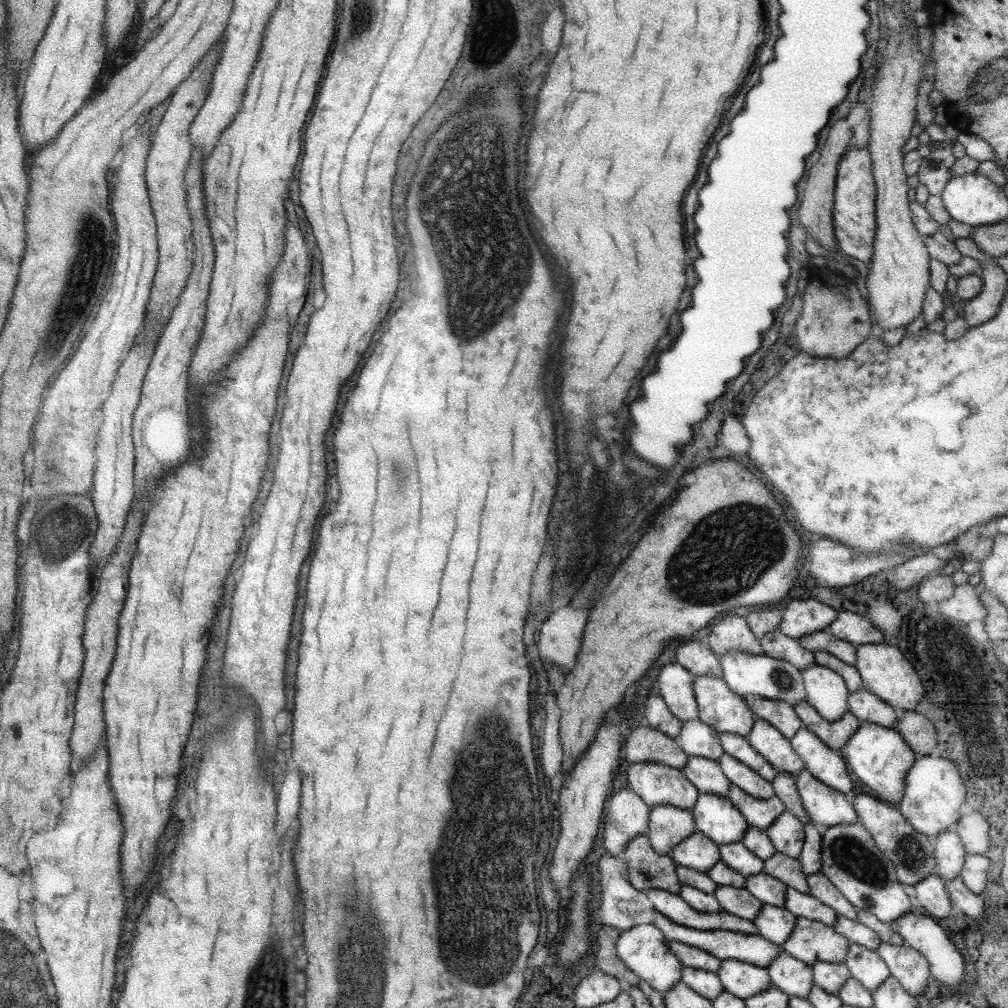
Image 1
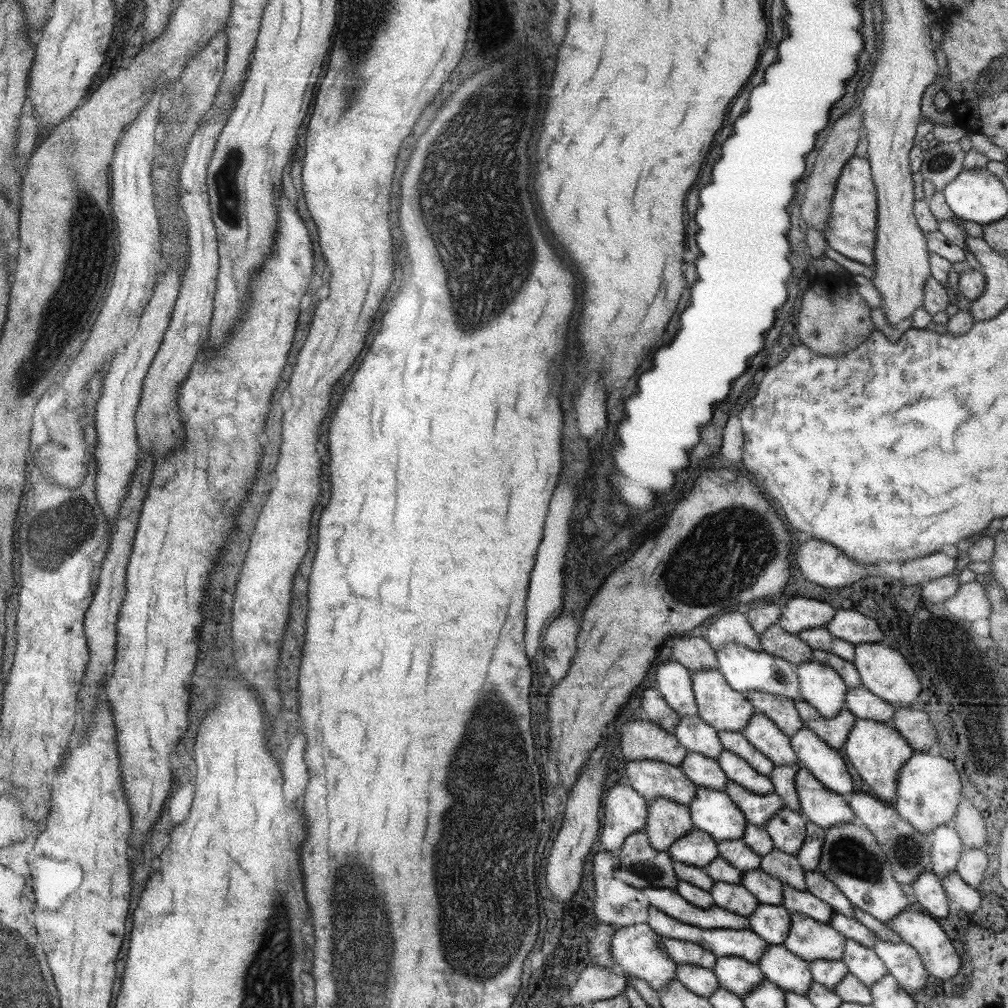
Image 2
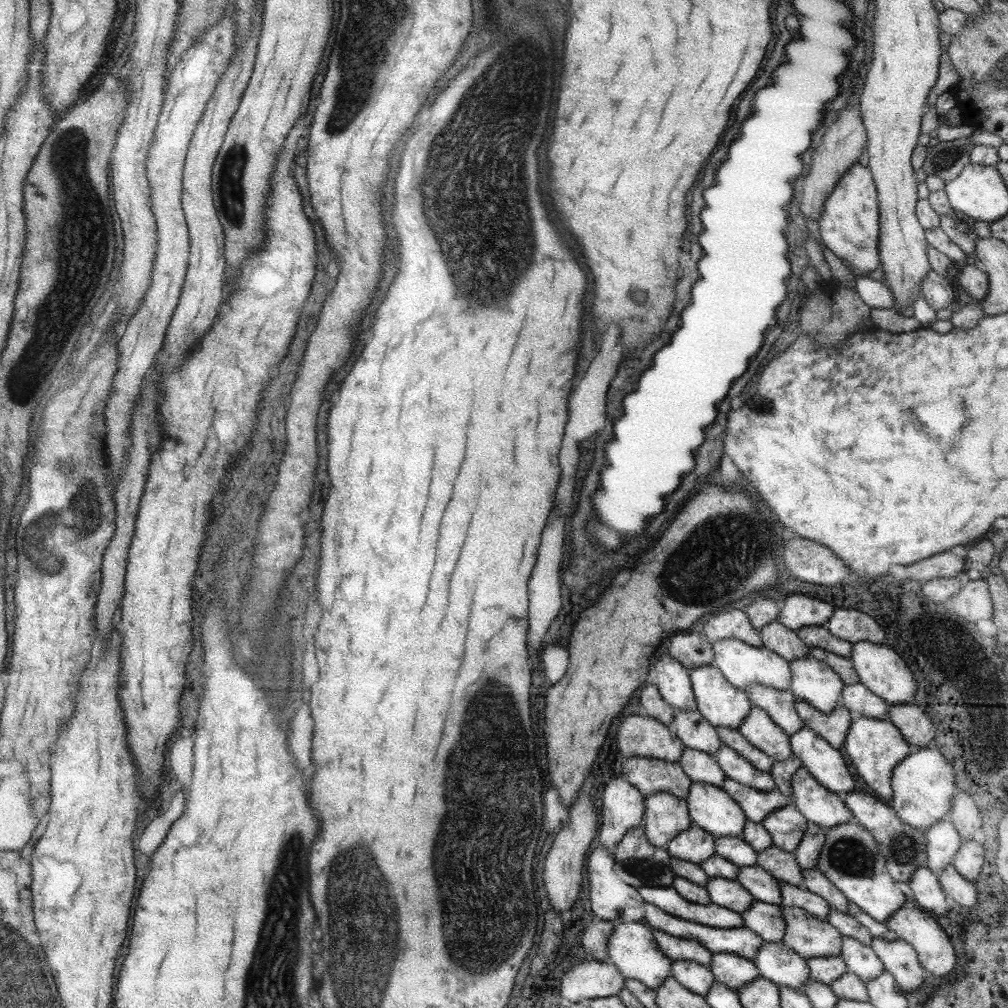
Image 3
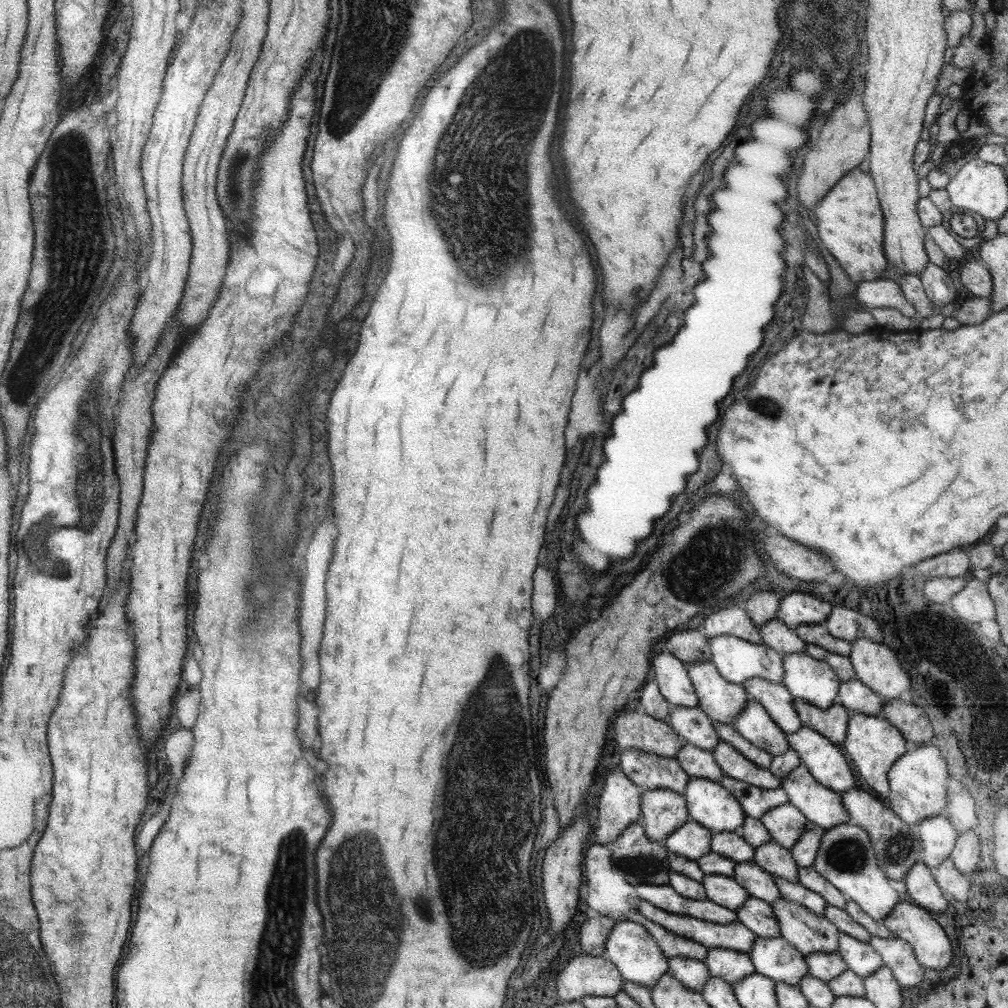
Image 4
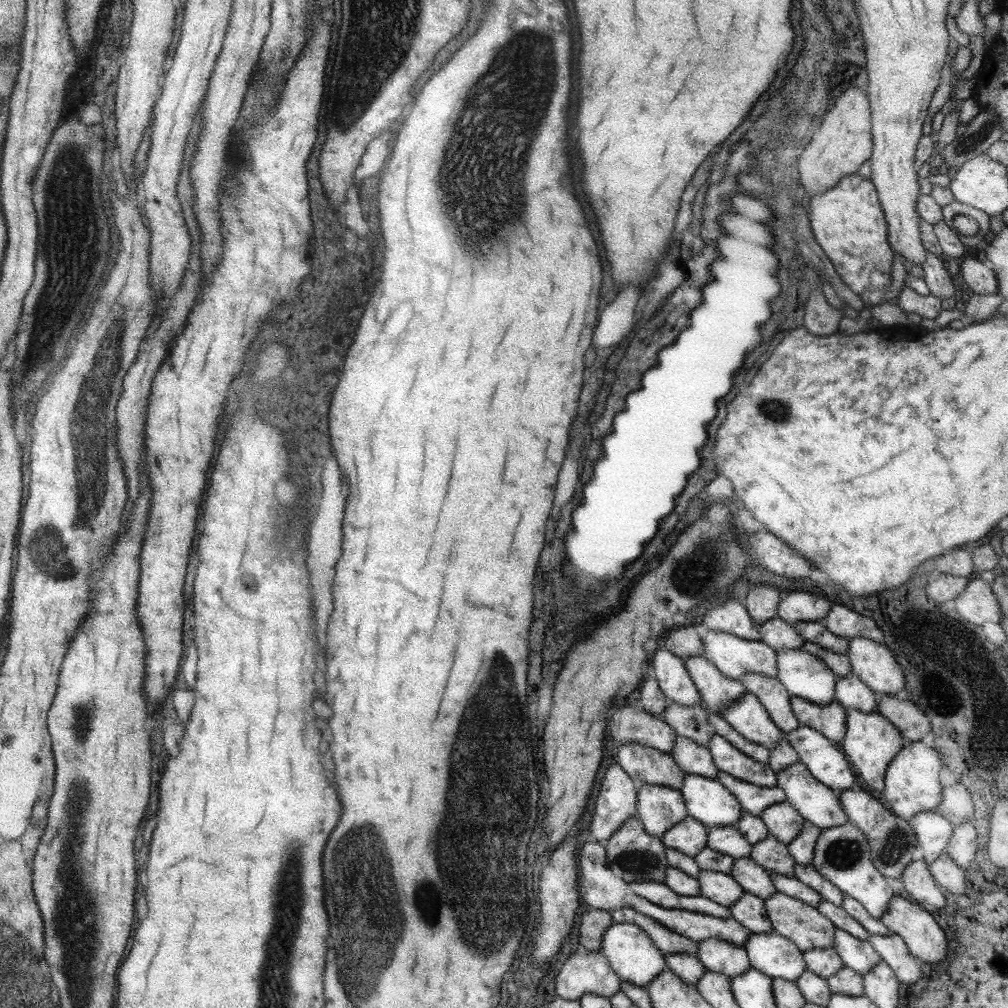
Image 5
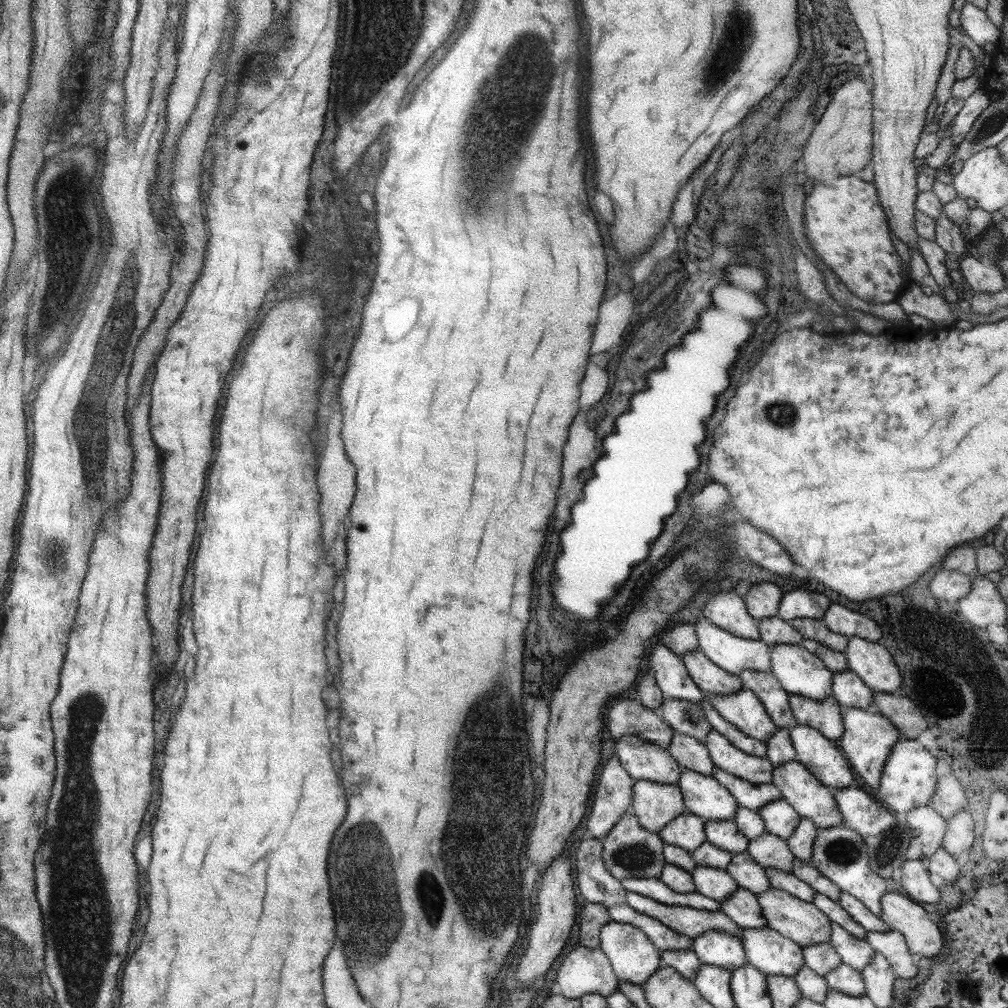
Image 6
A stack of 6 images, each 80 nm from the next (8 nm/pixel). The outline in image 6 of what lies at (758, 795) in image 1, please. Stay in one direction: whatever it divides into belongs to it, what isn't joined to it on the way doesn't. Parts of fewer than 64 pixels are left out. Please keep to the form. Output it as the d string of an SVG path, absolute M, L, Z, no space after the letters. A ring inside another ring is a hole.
M711 730L703 740L715 767L753 784L769 784L774 767L766 756L751 756L735 748L727 738Z

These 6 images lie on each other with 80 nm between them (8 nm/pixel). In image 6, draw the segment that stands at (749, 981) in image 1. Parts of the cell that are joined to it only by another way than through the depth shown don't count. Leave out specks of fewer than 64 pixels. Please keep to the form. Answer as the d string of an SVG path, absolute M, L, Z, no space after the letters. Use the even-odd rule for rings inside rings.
M708 930L691 940L690 949L702 965L712 965L731 972L748 963L742 942L728 932Z

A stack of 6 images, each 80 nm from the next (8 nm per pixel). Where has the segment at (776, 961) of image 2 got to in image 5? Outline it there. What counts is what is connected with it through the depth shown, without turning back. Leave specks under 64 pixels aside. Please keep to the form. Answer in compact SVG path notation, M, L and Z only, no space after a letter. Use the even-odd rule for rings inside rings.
M763 932L747 937L744 944L750 967L769 976L795 982L806 969L802 952L793 942L775 932Z

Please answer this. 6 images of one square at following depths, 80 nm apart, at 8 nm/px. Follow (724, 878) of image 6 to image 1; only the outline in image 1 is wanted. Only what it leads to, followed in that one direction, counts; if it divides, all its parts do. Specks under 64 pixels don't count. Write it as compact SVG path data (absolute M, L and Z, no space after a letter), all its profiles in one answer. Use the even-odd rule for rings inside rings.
M717 886L714 895L723 911L743 920L755 920L758 909L763 905L745 888Z

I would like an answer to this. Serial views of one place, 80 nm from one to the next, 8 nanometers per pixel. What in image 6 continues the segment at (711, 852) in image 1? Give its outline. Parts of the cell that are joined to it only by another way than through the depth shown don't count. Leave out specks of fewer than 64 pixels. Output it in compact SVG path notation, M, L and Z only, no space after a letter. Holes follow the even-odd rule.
M687 810L665 824L657 834L664 844L677 846L689 853L706 841L704 820Z

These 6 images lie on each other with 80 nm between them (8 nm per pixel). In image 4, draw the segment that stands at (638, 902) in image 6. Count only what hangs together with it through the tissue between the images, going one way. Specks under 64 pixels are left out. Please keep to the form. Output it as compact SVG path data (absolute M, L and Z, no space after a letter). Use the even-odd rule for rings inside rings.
M640 900L637 912L667 932L688 938L705 948L726 948L748 954L753 941L758 937L737 920L729 924L715 924L686 914L665 912L644 900Z

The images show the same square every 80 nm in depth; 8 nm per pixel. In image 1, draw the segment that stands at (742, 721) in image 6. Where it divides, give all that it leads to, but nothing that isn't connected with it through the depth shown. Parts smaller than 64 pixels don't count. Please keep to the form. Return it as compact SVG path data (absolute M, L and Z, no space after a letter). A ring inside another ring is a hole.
M761 718L753 720L753 727L746 736L748 743L777 772L797 775L804 769L804 762L793 752L788 738Z

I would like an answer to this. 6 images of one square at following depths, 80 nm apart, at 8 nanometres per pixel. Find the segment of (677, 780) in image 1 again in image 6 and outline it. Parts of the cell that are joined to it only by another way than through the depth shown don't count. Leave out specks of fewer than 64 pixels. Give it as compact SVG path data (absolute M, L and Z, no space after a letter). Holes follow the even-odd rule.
M636 736L613 739L615 755L623 770L635 780L650 780L661 784L676 784L682 767L665 748L645 742Z

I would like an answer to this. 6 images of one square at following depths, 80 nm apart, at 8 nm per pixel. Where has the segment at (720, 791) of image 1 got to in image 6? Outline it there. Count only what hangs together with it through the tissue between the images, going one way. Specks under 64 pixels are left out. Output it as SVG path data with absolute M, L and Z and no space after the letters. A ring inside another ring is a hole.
M673 731L666 751L680 767L698 772L703 776L711 775L715 767L704 743L692 736Z

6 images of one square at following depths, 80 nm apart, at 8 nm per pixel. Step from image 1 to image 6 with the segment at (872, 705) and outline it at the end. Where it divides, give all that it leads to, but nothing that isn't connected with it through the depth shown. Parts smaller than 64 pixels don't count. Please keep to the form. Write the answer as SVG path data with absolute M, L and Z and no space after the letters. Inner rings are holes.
M853 672L833 673L831 680L831 697L841 707L853 707L865 710L873 704L873 692L863 684Z

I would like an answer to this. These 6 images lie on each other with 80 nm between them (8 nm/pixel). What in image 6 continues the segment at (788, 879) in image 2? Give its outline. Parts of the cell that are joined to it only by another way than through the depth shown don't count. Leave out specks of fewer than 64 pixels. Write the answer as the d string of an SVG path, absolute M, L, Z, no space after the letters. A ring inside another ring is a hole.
M765 831L747 845L749 856L763 868L776 868L781 872L792 872L794 856L788 849L786 840Z

